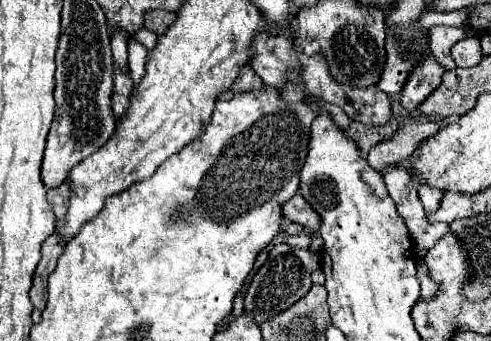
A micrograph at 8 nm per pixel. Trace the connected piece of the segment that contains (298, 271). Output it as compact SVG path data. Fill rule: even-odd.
M279 243L269 251L267 261L263 267L255 273L249 291L245 295L245 311L255 315L255 323L269 321L271 317L279 315L281 311L289 309L293 303L297 303L301 297L307 295L311 287L311 273L321 267L321 259L317 253L309 249L297 249L287 243Z

